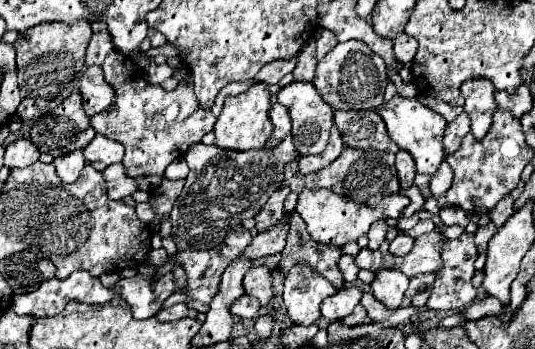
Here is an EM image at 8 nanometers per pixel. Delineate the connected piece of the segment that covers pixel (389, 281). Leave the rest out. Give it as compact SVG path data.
M378 269L376 279L372 281L370 287L372 287L372 295L380 303L384 303L388 309L398 309L404 299L404 291L408 289L408 277L400 271Z

